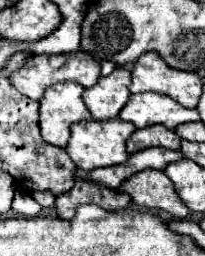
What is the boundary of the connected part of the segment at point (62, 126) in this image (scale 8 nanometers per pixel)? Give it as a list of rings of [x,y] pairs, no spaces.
[[[56,83],[50,89],[46,89],[40,103],[40,133],[46,143],[56,145],[56,147],[66,147],[70,139],[72,123],[78,123],[90,117],[90,111],[86,109],[82,101],[82,91],[84,87],[80,87],[78,83]]]

